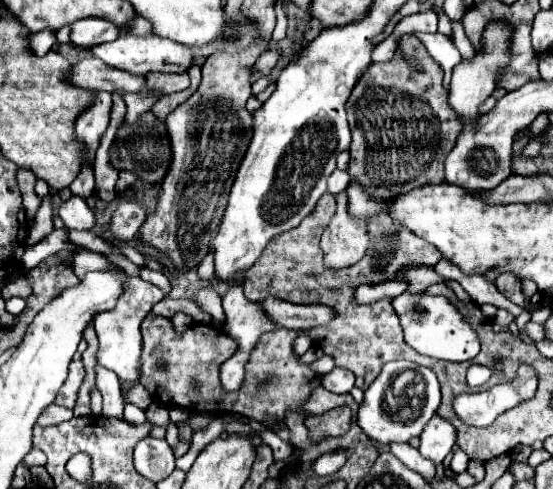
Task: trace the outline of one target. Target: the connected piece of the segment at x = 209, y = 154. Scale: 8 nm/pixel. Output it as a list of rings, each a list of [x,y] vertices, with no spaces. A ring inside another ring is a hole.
[[[225,41],[223,53],[209,57],[203,65],[199,89],[165,119],[173,143],[173,163],[159,187],[157,211],[141,227],[141,241],[167,253],[177,269],[189,271],[201,263],[223,219],[237,167],[253,131],[253,115],[245,103],[251,97],[253,63],[263,51],[265,47],[259,43],[243,49]]]

